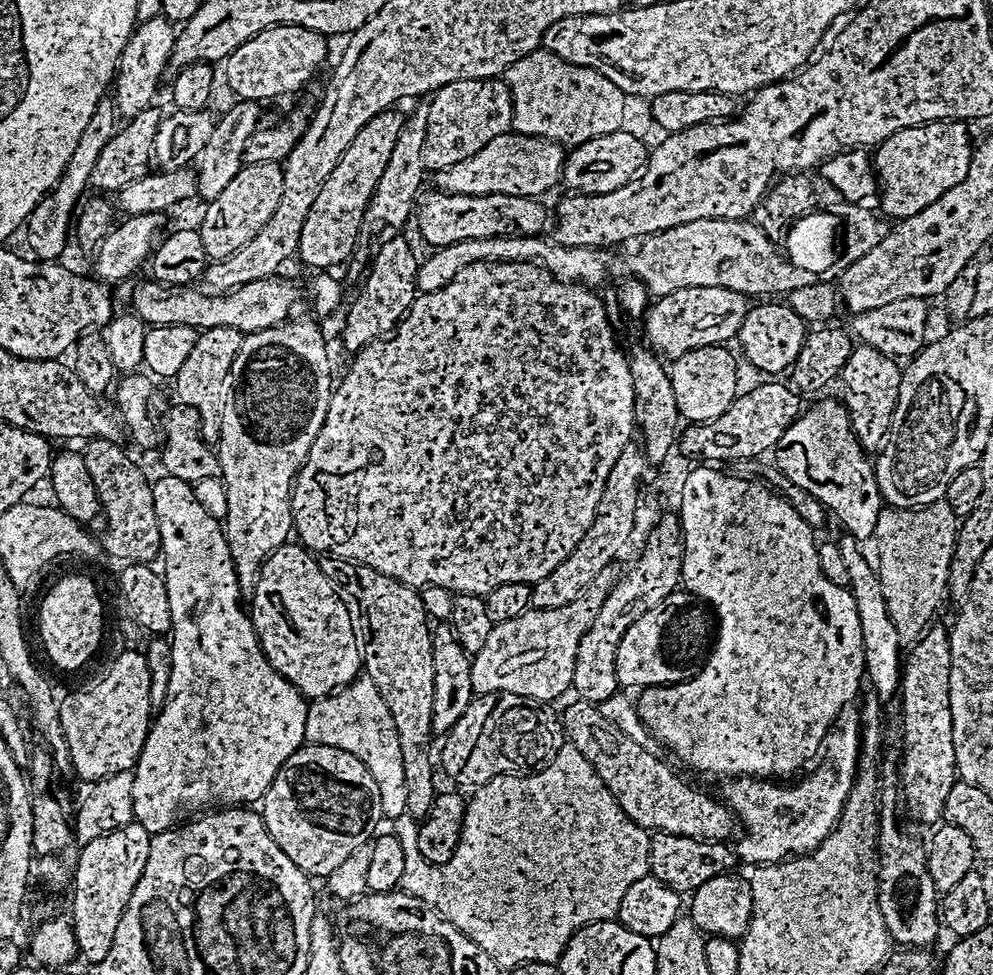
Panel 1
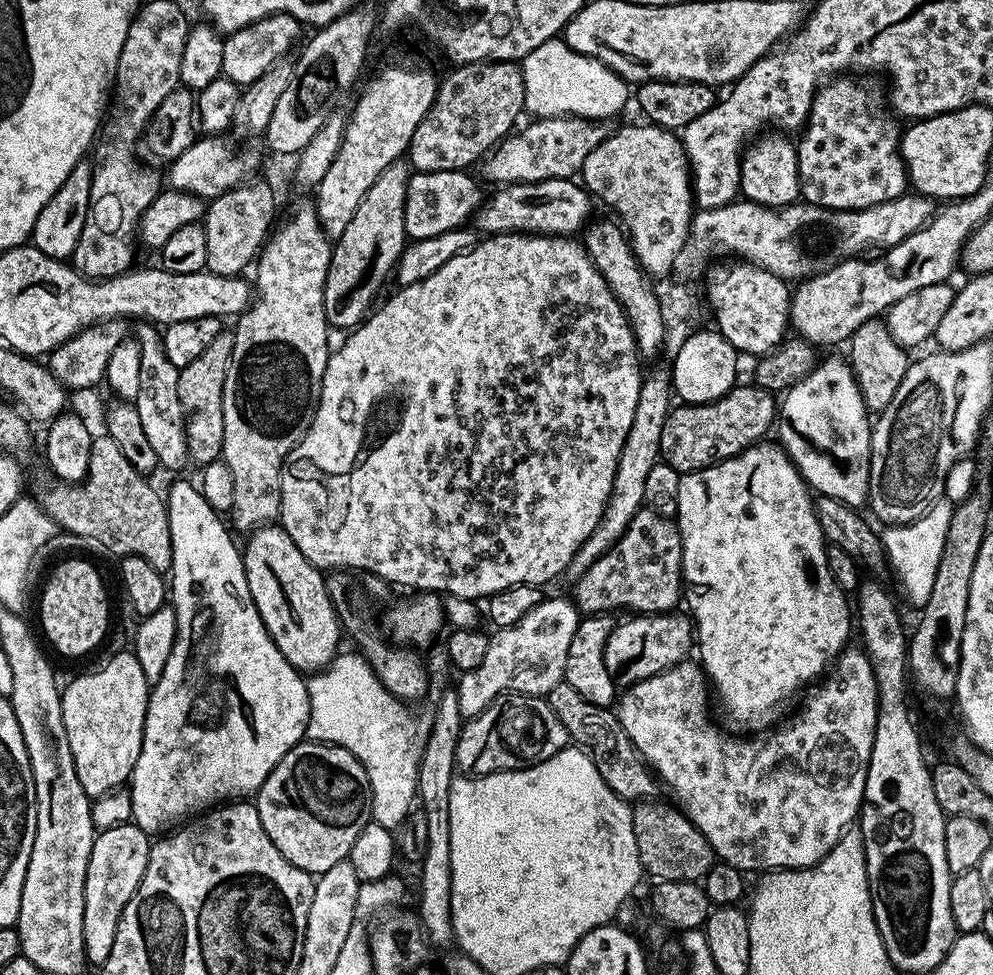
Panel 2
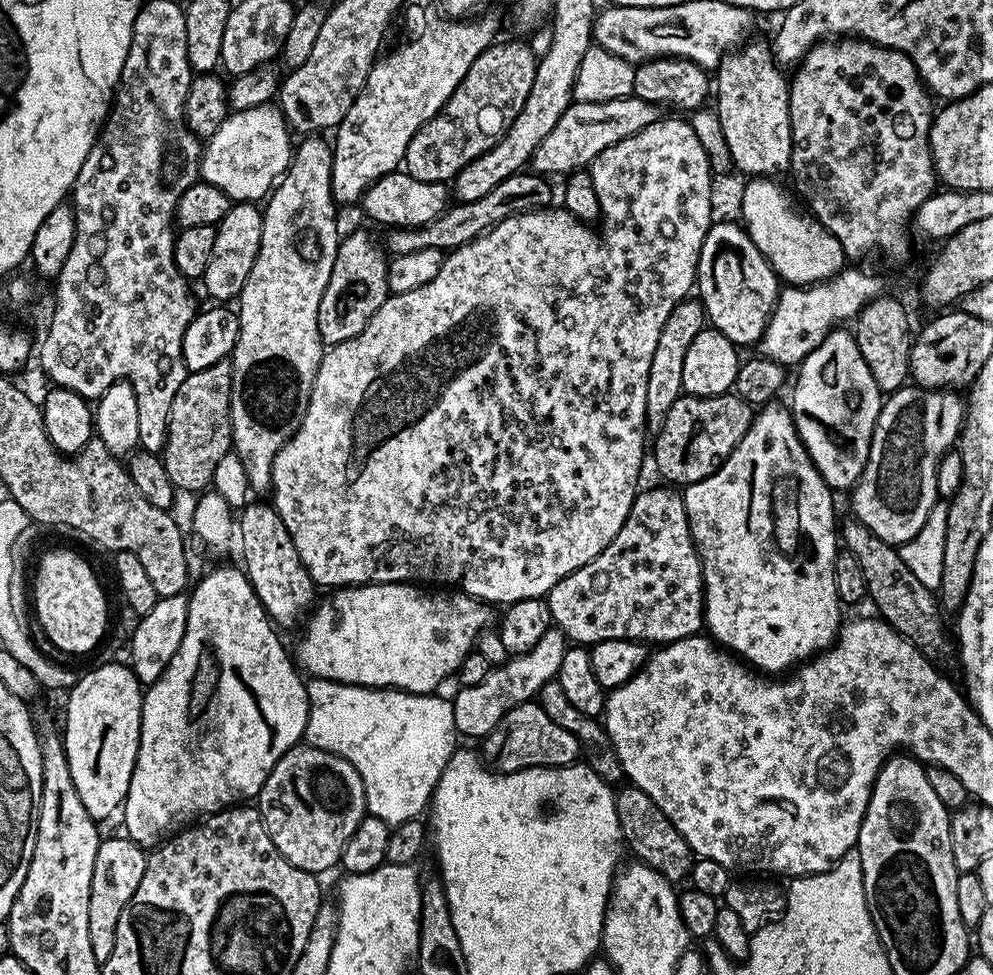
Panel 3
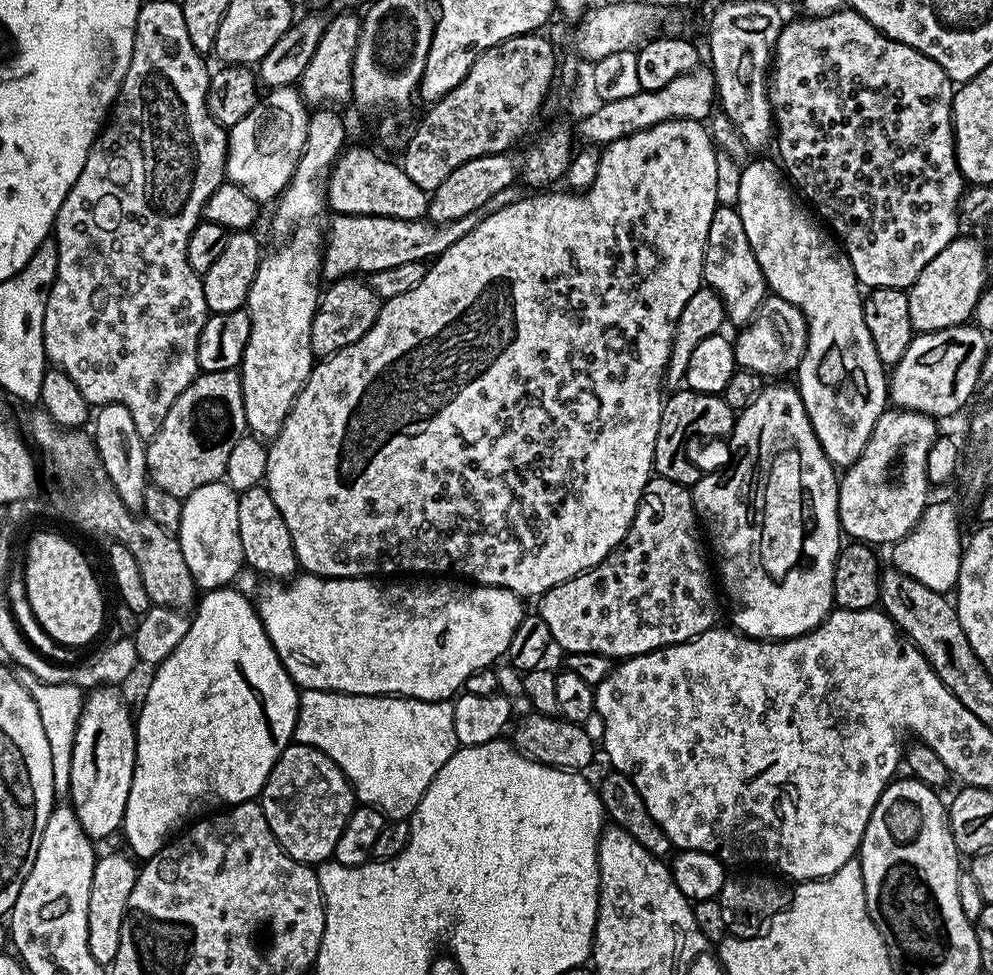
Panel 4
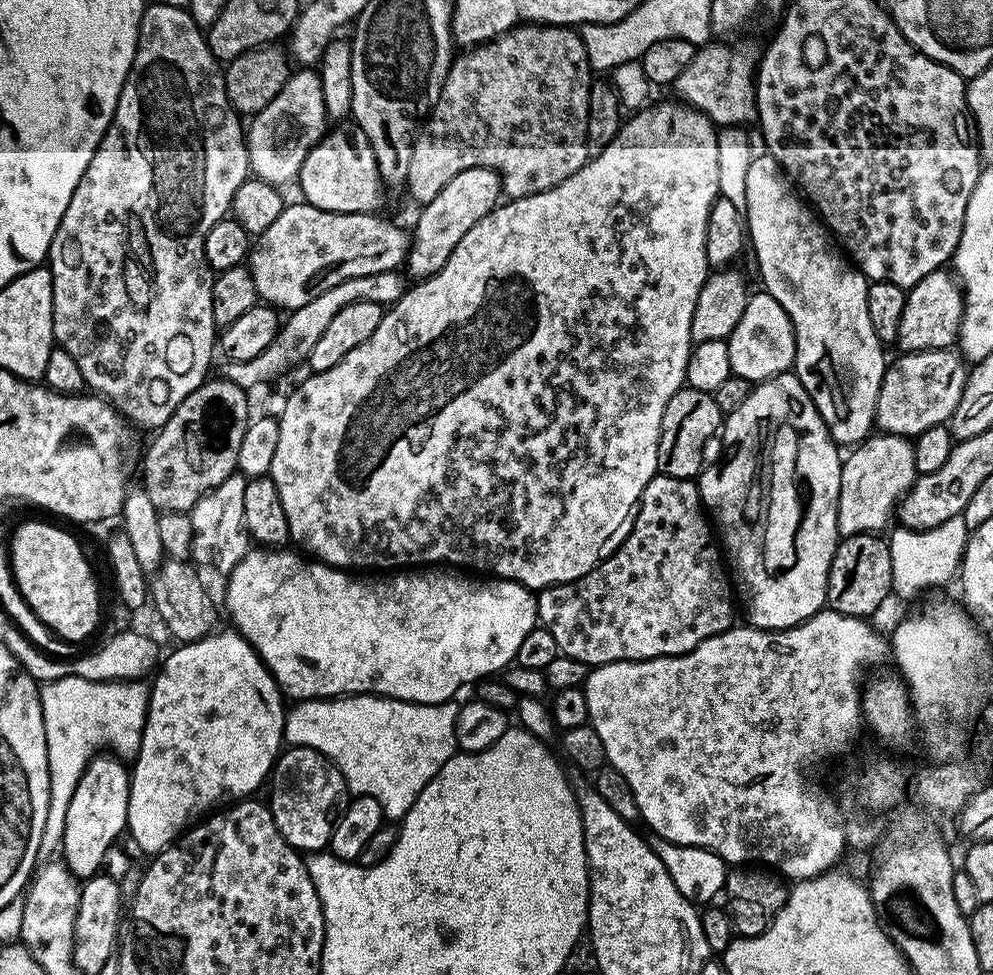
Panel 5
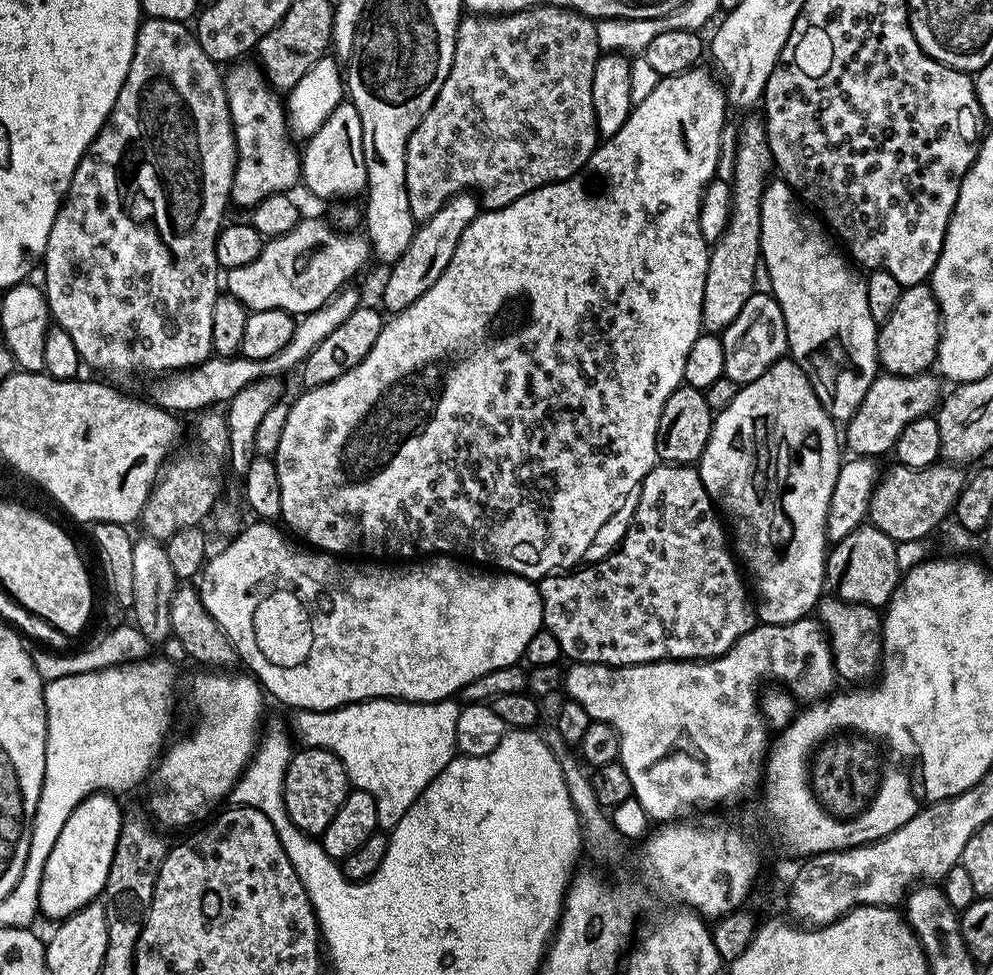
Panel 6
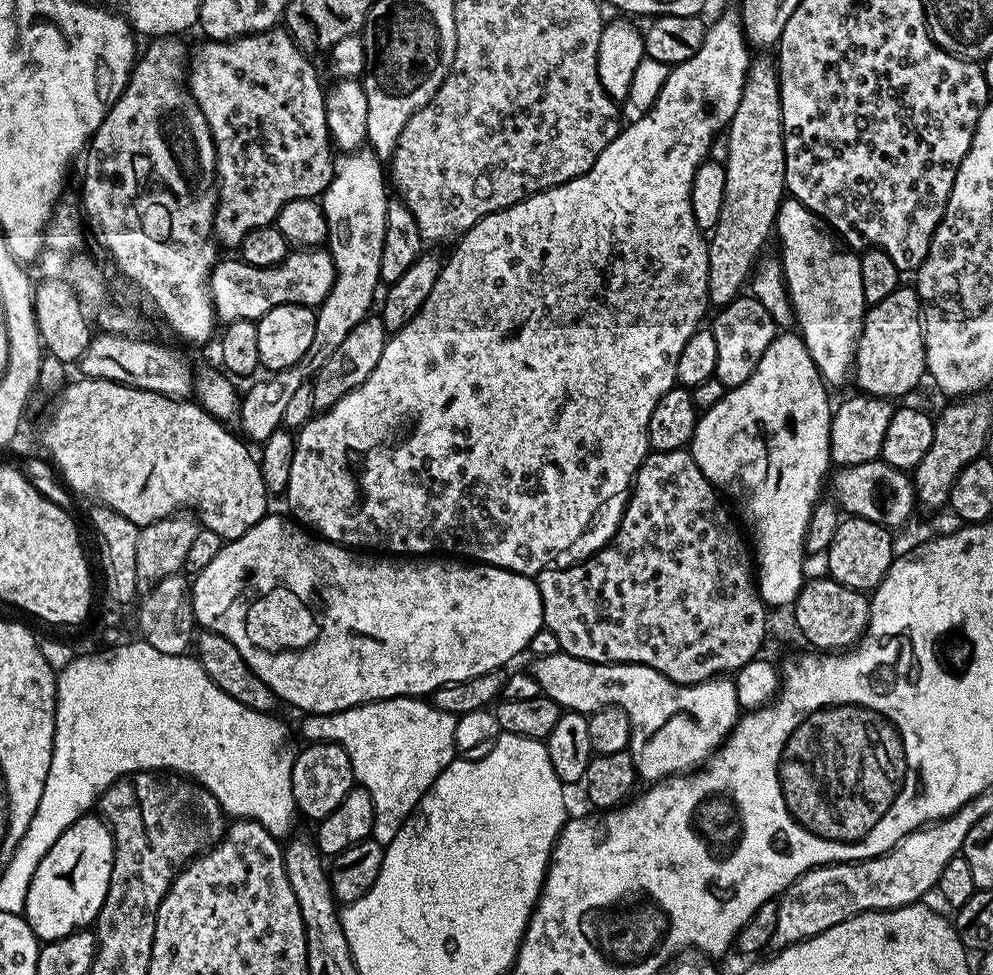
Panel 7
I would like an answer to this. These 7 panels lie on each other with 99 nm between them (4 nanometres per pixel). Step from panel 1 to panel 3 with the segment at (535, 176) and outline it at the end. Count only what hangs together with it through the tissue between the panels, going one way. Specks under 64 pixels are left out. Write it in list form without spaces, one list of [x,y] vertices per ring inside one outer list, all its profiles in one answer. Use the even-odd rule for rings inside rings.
[[[634,95],[606,102],[573,102],[560,116],[553,130],[539,143],[530,161],[531,169],[544,176],[564,176],[570,172],[581,171],[591,165],[602,150],[640,133],[646,126],[661,119],[661,116],[661,109],[657,105]]]

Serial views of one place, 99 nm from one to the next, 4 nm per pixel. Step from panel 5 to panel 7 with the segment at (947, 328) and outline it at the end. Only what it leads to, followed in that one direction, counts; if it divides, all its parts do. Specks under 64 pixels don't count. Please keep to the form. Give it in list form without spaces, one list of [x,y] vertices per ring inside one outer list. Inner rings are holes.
[[[901,286],[894,290],[894,294],[890,294],[890,298],[882,298],[882,302],[871,305],[865,311],[864,325],[860,331],[860,336],[856,340],[856,358],[854,361],[854,380],[856,376],[856,384],[861,393],[865,396],[879,396],[881,398],[893,398],[892,396],[904,396],[907,392],[912,392],[920,384],[920,379],[925,379],[926,365],[924,363],[924,326],[922,323],[922,305],[920,303],[920,297],[916,294],[915,287]]]

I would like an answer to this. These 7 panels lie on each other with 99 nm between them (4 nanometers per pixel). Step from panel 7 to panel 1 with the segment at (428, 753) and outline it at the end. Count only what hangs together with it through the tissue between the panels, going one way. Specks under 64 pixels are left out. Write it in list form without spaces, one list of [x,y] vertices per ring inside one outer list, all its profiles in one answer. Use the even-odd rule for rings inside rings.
[[[363,674],[329,696],[311,701],[306,714],[304,738],[310,744],[325,744],[354,754],[370,770],[376,783],[378,812],[392,821],[406,810],[406,786],[402,774],[402,750],[394,730],[394,718],[378,694],[378,686]]]

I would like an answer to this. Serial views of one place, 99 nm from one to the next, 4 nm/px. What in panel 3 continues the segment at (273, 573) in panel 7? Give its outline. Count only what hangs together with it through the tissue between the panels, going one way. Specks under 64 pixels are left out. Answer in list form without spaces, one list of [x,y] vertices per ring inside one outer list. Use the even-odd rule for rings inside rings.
[[[412,582],[357,584],[329,591],[327,595],[311,609],[303,625],[304,633],[296,644],[296,652],[294,648],[295,663],[317,680],[336,680],[339,684],[357,684],[363,688],[435,693],[448,675],[458,672],[460,664],[476,648],[477,636],[492,620],[493,609],[483,600],[475,600],[459,590],[429,590]]]

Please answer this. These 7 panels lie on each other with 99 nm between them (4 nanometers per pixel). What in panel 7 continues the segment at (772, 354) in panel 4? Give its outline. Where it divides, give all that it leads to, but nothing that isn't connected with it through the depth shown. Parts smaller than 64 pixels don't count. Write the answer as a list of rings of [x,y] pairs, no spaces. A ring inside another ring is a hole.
[[[741,294],[721,307],[716,321],[710,324],[714,334],[714,346],[718,346],[718,362],[716,363],[715,379],[724,383],[725,389],[737,388],[758,366],[758,358],[766,354],[766,346],[778,335],[776,320],[772,312],[760,300],[749,294]]]

